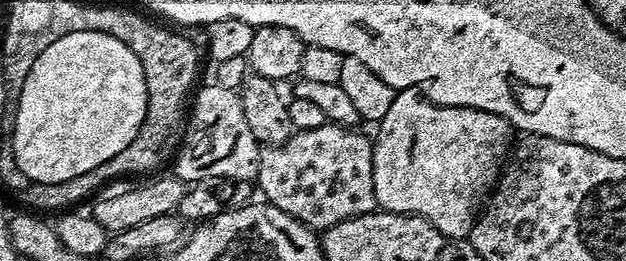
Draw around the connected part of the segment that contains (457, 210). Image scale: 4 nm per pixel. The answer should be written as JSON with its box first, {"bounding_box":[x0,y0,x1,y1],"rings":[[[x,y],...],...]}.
{"bounding_box":[372,89,514,240],"rings":[[[419,89],[401,90],[397,93],[394,104],[390,104],[386,116],[378,124],[380,130],[374,134],[372,143],[372,167],[374,168],[374,196],[376,205],[381,211],[391,212],[394,214],[407,214],[418,218],[425,218],[435,230],[441,230],[446,237],[453,240],[464,240],[471,235],[472,225],[476,223],[486,199],[491,195],[502,171],[506,166],[506,159],[513,149],[512,134],[514,128],[502,115],[494,112],[482,112],[478,108],[466,108],[465,106],[435,106],[422,97]]]}

